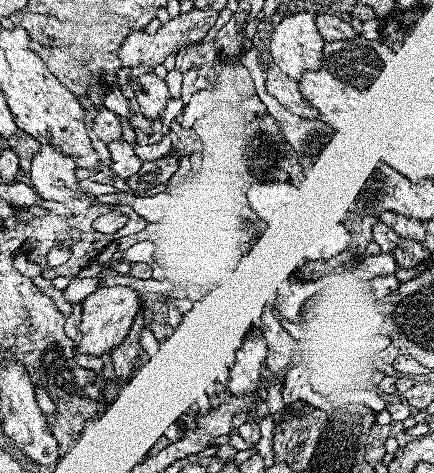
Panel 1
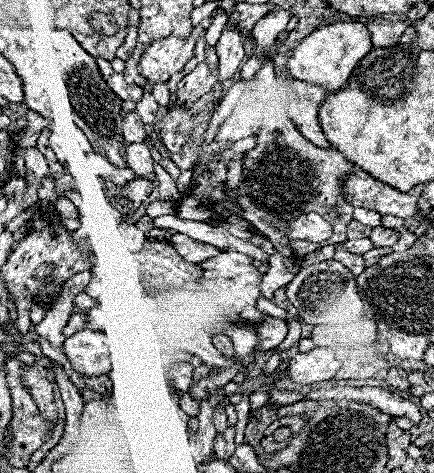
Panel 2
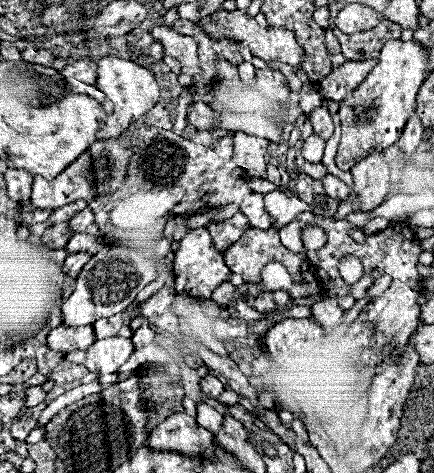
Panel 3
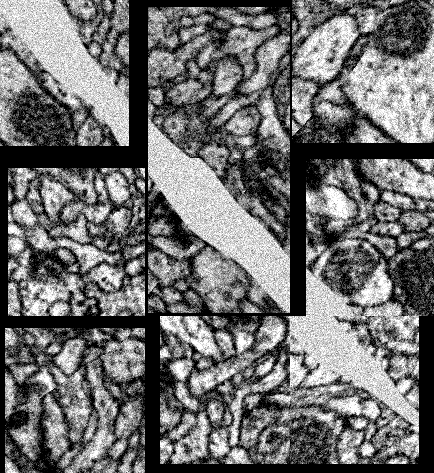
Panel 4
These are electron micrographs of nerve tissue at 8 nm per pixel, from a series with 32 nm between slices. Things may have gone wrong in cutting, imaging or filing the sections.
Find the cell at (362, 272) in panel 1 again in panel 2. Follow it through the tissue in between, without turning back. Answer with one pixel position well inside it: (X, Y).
(358, 247)

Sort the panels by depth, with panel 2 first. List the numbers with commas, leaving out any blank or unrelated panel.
2, 4, 3, 1

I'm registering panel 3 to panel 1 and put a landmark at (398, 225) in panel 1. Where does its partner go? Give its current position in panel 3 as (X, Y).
(70, 213)

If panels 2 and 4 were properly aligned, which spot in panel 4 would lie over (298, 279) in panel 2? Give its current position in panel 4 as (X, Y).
(325, 258)

